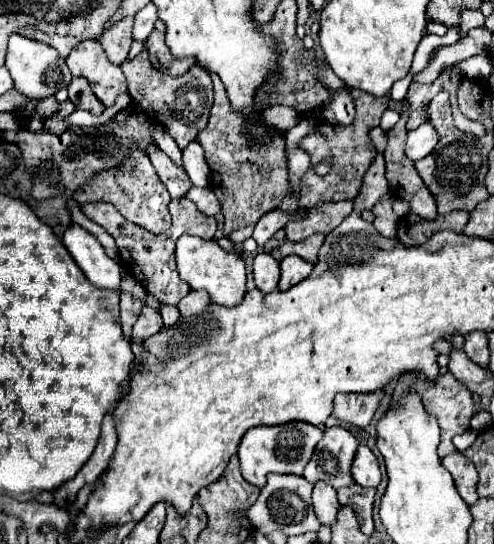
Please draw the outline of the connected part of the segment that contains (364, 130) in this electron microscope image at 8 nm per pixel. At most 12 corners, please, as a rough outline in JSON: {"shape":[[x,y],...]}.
{"shape":[[352,90],[356,120],[322,124],[300,140],[310,158],[334,158],[304,174],[300,208],[354,200],[378,154],[368,130],[388,96]]}

